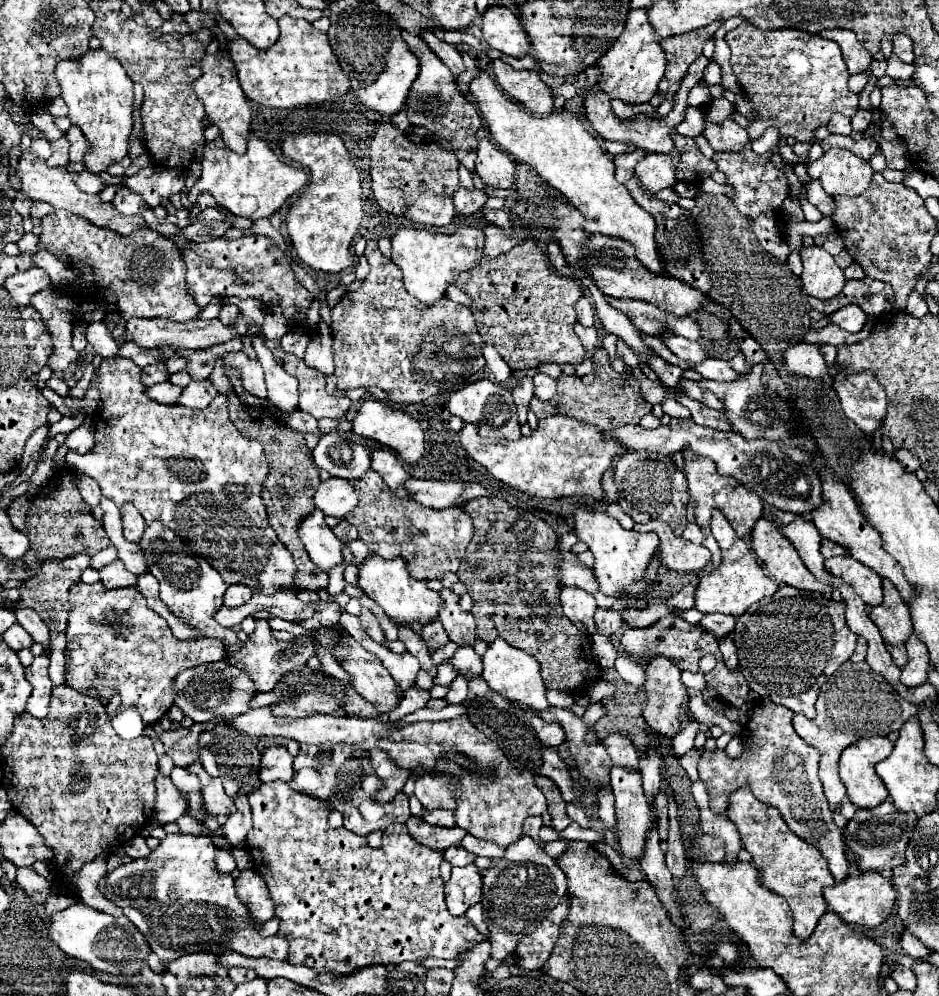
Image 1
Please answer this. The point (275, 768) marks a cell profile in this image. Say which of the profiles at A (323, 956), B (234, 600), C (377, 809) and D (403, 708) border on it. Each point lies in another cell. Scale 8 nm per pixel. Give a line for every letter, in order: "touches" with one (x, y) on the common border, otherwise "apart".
A: touches (275, 780)
B: apart
C: touches (293, 770)
D: apart

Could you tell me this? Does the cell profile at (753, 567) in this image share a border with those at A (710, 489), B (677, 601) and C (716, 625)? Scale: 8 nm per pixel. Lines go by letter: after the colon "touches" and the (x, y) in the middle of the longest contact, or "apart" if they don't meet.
A: touches (727, 521)
B: touches (694, 595)
C: touches (721, 613)

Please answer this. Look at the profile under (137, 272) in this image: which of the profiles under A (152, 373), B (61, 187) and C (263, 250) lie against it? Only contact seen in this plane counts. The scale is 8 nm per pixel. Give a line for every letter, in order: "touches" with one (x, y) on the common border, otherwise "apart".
A: apart
B: touches (97, 226)
C: touches (186, 281)

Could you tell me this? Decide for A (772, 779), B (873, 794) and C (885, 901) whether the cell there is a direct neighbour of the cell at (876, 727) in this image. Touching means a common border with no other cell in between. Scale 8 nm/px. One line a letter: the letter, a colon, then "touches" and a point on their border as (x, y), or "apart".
A: touches (804, 739)
B: touches (841, 754)
C: apart

